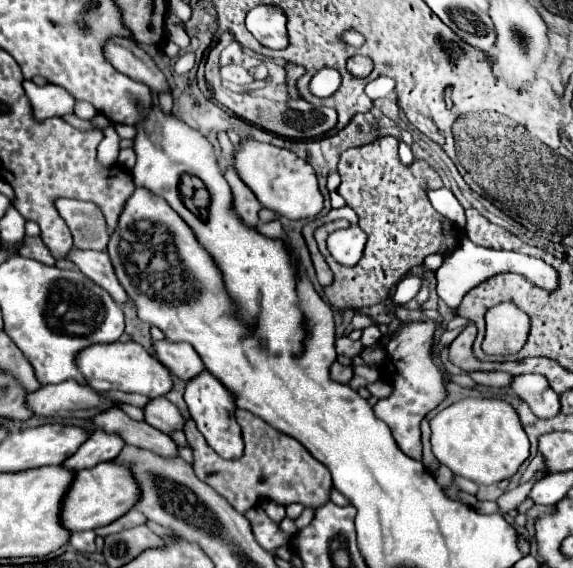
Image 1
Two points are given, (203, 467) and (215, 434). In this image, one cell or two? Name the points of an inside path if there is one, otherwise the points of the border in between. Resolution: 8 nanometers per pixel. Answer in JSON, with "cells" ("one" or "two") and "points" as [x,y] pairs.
{"cells":"two","points":[[193,418],[208,446],[218,456],[221,456],[221,459],[236,459]]}

